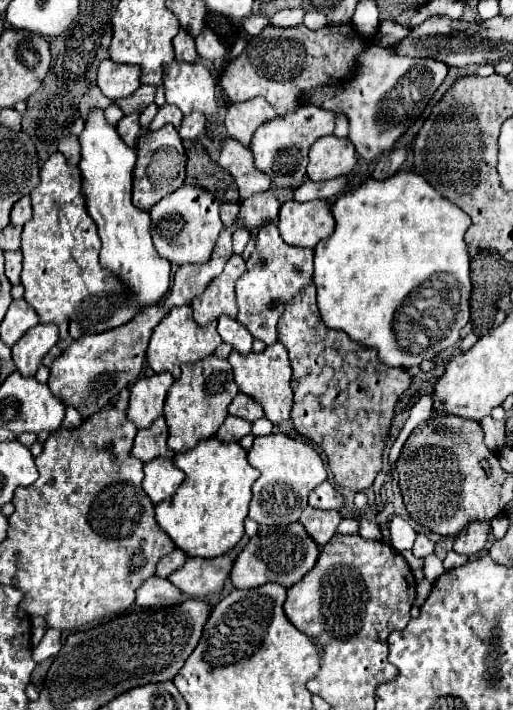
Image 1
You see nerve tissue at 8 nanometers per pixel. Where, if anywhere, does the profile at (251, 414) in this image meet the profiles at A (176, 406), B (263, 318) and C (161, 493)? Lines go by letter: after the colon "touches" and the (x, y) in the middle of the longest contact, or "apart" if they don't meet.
A: touches (230, 402)
B: apart
C: apart

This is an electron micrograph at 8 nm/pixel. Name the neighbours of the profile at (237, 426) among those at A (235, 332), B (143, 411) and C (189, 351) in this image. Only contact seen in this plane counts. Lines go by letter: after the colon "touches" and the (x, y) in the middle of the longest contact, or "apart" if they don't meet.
A: apart
B: apart
C: apart

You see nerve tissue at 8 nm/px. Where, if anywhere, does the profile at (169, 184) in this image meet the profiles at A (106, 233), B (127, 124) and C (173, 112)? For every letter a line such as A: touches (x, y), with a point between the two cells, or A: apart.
A: touches (131, 185)
B: touches (137, 139)
C: touches (163, 126)

